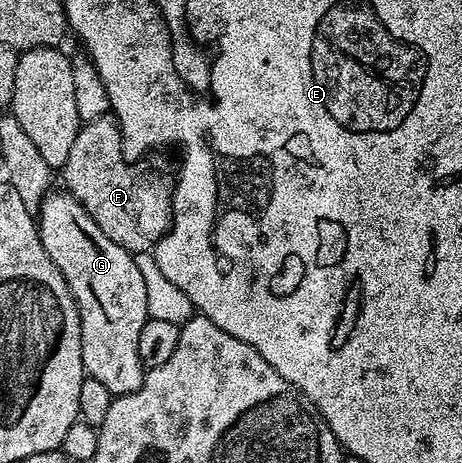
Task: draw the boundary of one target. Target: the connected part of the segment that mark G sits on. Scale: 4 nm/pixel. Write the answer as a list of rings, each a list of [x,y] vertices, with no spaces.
[[[49,192],[40,203],[38,228],[42,247],[46,247],[46,255],[50,255],[50,259],[66,279],[72,298],[76,300],[76,309],[80,312],[84,372],[87,376],[98,379],[98,383],[106,386],[106,391],[117,397],[133,393],[138,391],[146,372],[138,355],[138,335],[142,335],[142,327],[150,319],[147,311],[146,284],[138,267],[135,266],[133,254],[118,247],[114,239],[109,239],[102,232],[102,227],[98,227],[94,219],[90,219],[87,211],[68,192],[59,192]]]

